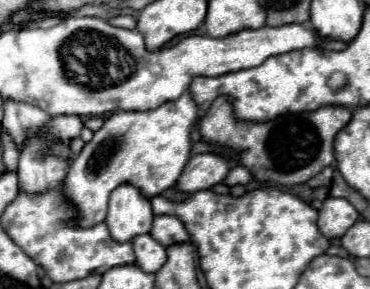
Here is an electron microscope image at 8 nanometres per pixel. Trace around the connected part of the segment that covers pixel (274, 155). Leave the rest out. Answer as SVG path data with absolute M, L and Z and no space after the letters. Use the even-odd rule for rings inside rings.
M221 95L201 119L203 141L227 145L241 155L241 163L251 169L257 181L269 181L283 187L293 187L309 181L333 163L333 139L349 123L351 111L347 107L325 105L313 113L291 113L265 123L239 121L233 113L229 97Z

